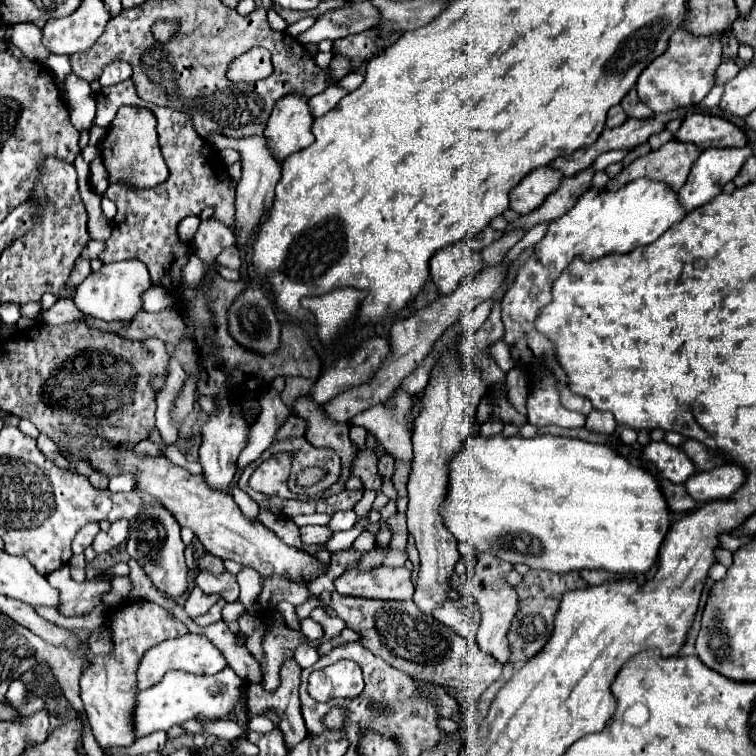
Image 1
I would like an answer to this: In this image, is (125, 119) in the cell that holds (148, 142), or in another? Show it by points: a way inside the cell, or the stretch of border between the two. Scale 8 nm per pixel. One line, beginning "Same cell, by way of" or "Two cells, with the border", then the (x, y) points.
Same cell, by way of (134, 131)

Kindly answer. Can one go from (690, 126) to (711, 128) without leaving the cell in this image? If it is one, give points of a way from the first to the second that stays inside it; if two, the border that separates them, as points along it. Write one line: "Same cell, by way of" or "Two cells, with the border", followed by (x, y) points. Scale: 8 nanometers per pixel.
Same cell, by way of (700, 134)

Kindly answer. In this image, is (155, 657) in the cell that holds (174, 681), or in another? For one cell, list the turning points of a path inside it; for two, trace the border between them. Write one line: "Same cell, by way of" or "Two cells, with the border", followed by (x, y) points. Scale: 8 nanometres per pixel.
Two cells, with the border (141, 691), (159, 684), (168, 672), (174, 670), (189, 672), (195, 675), (211, 676), (228, 667)

